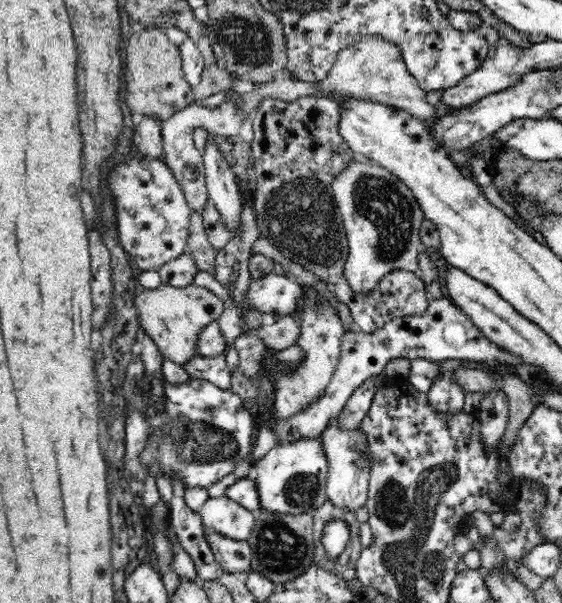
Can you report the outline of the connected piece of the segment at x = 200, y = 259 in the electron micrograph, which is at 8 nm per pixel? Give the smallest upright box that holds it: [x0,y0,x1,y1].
[186,210,218,276]

